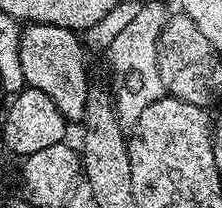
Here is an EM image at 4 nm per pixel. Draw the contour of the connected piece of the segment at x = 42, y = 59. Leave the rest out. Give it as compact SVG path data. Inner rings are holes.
M34 22L22 29L19 64L23 64L25 85L47 92L69 124L80 123L85 117L87 92L91 85L91 79L85 75L85 54L87 50L82 39L67 28Z

